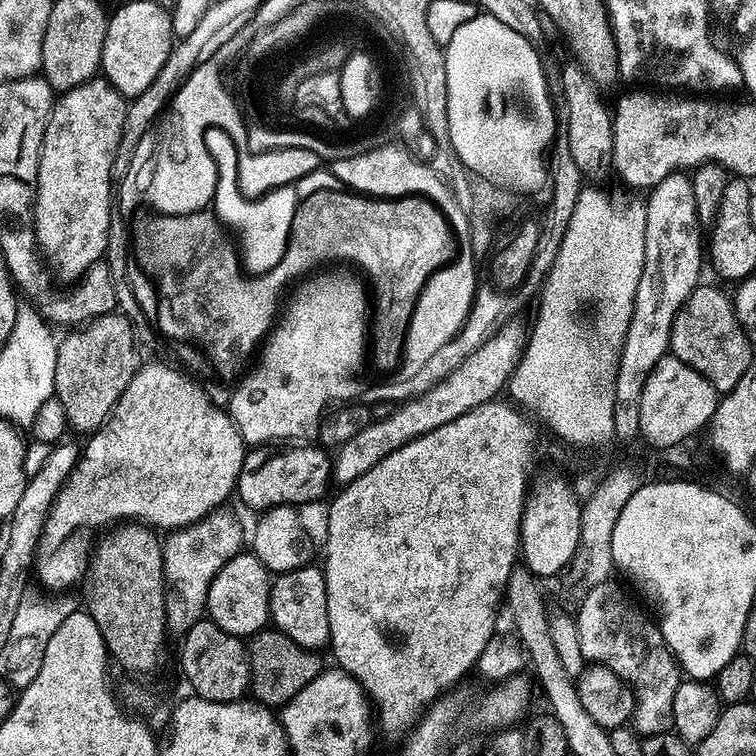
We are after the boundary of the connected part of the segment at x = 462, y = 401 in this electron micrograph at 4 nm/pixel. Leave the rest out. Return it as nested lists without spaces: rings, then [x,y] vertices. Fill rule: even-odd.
[[[516,318],[501,323],[487,337],[485,344],[481,343],[461,364],[449,374],[447,380],[434,385],[428,392],[415,396],[413,400],[403,401],[395,415],[382,421],[372,422],[346,441],[335,453],[332,462],[333,481],[343,486],[362,478],[366,470],[374,470],[382,458],[394,454],[404,444],[409,444],[414,438],[422,438],[422,434],[430,434],[430,430],[438,430],[438,426],[446,426],[446,422],[454,422],[454,418],[462,418],[470,410],[483,404],[493,403],[499,392],[508,387],[508,379],[512,377],[520,355],[524,352],[526,328],[516,321]]]

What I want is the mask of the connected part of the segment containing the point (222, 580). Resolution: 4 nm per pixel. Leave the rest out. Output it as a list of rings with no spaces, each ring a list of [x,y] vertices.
[[[241,551],[239,556],[230,558],[222,570],[210,582],[207,619],[213,620],[222,630],[241,638],[251,638],[257,632],[265,631],[270,624],[270,594],[273,577],[263,562],[251,551]]]

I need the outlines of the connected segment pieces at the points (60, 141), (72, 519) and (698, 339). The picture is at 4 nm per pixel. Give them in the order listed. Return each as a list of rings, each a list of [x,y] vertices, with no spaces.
[[[93,78],[85,82],[82,86],[71,88],[69,92],[63,93],[53,103],[52,117],[48,120],[48,125],[44,131],[44,141],[42,142],[42,150],[40,151],[40,165],[38,166],[38,182],[36,183],[36,199],[34,201],[34,231],[36,233],[36,242],[39,251],[61,272],[64,276],[72,276],[71,278],[79,278],[84,275],[84,272],[92,263],[98,263],[108,251],[108,231],[114,222],[114,177],[112,174],[112,163],[114,162],[114,154],[118,148],[122,134],[122,126],[126,118],[126,110],[128,104],[126,97],[120,93],[109,82],[103,78]]]
[[[145,363],[130,378],[130,386],[118,398],[107,422],[87,437],[76,468],[56,491],[50,512],[44,522],[44,532],[38,538],[34,555],[34,573],[57,594],[72,590],[85,579],[94,552],[95,528],[104,528],[115,520],[135,522],[153,530],[179,530],[187,524],[217,511],[220,504],[236,491],[236,480],[242,470],[246,445],[232,417],[212,400],[192,380],[187,380],[168,364]]]
[[[707,282],[701,283],[694,289],[690,298],[686,298],[686,302],[674,318],[674,326],[670,334],[671,355],[677,356],[682,362],[686,362],[686,366],[698,370],[698,374],[702,374],[716,387],[717,393],[727,394],[731,392],[734,386],[738,386],[742,374],[746,374],[748,367],[754,363],[752,348],[754,348],[753,341],[748,339],[744,327],[740,325],[736,317],[733,297],[729,293],[727,296],[722,289],[715,288],[714,285],[707,284]]]

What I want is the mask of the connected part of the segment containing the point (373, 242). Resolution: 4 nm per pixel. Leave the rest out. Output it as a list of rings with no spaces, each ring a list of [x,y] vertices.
[[[320,192],[320,196],[312,196],[312,200],[301,199],[299,203],[300,216],[296,216],[296,226],[291,232],[292,246],[284,264],[259,274],[249,274],[246,271],[237,241],[235,244],[228,237],[229,229],[212,210],[174,215],[171,219],[143,215],[136,227],[130,231],[130,252],[156,289],[154,324],[160,327],[162,335],[169,336],[172,340],[197,344],[208,355],[208,360],[216,367],[218,375],[239,377],[249,367],[247,364],[252,351],[254,356],[277,323],[278,313],[282,308],[280,299],[283,298],[288,284],[295,280],[303,281],[312,274],[307,272],[312,272],[323,264],[349,260],[368,275],[367,283],[374,297],[374,319],[370,324],[370,360],[376,363],[380,372],[399,369],[404,358],[404,343],[410,318],[426,282],[439,268],[451,264],[458,255],[458,237],[444,217],[443,210],[427,196],[415,194],[399,196],[396,199],[356,200],[356,196],[336,196],[336,192]]]

